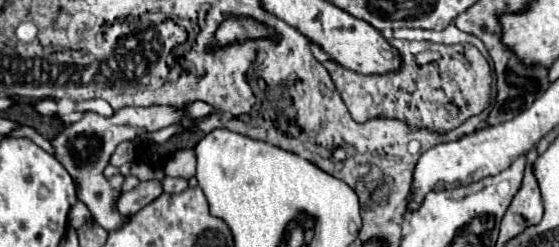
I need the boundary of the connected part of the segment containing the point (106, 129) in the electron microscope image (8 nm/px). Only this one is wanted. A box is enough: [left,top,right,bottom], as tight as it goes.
[51,101,211,231]

